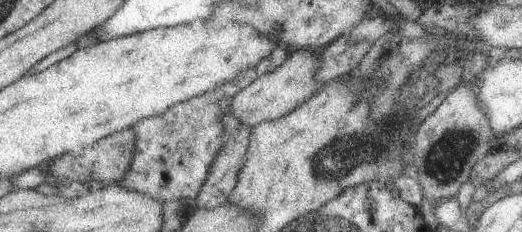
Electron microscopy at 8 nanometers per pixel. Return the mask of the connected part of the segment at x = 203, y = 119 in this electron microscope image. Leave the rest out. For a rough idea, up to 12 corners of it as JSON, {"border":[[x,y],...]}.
{"border":[[256,68],[136,123],[119,184],[195,202]]}

